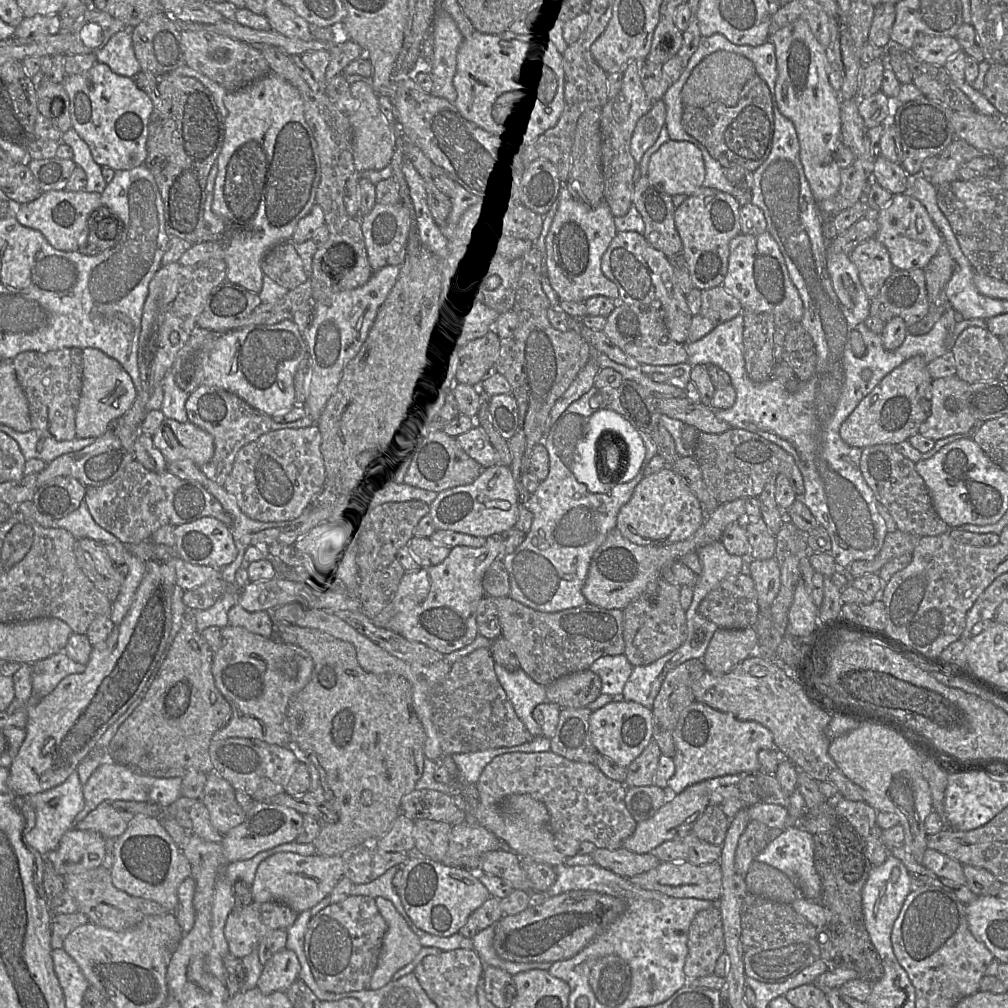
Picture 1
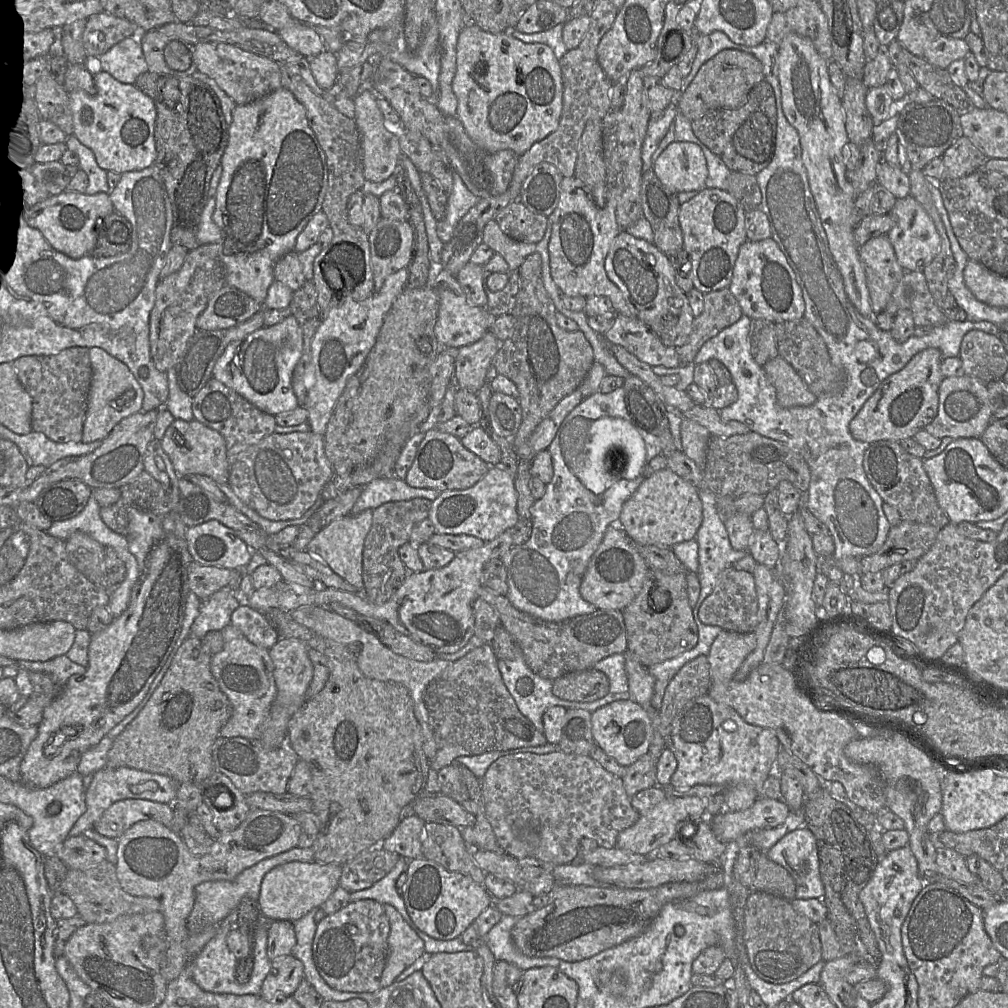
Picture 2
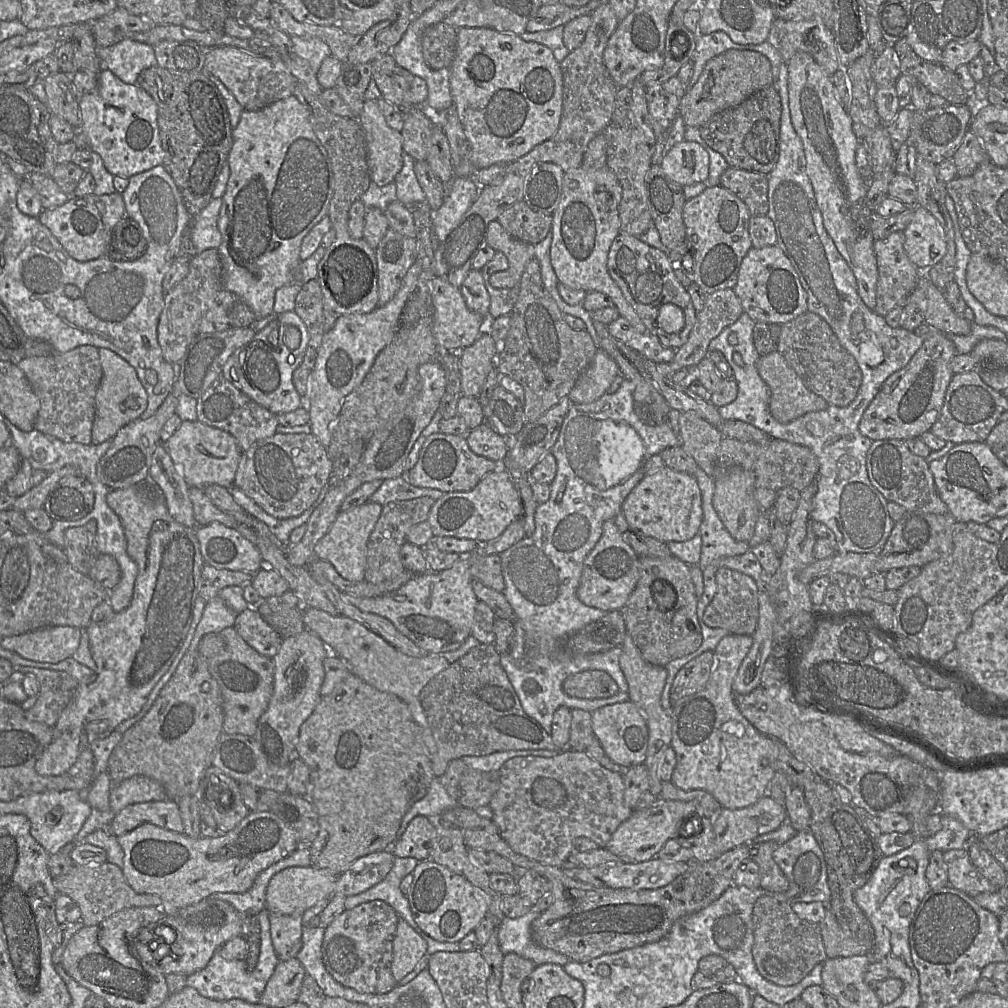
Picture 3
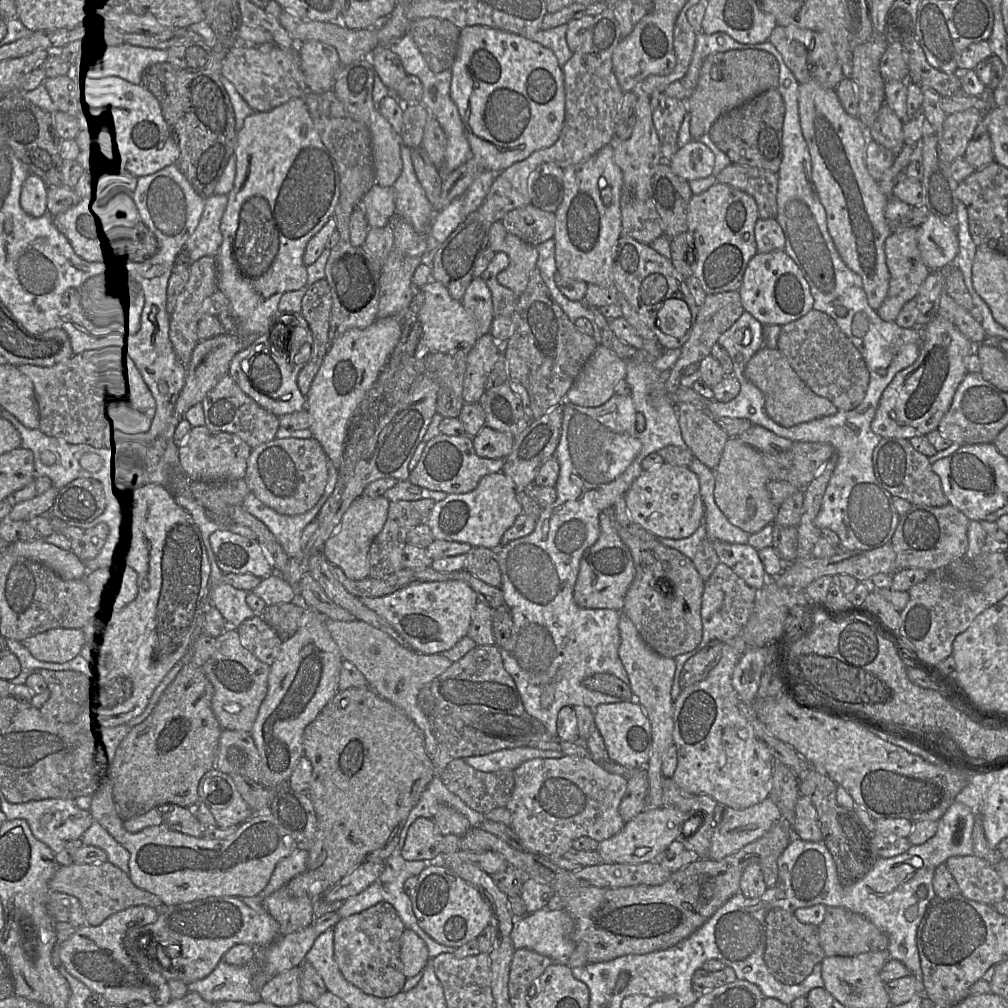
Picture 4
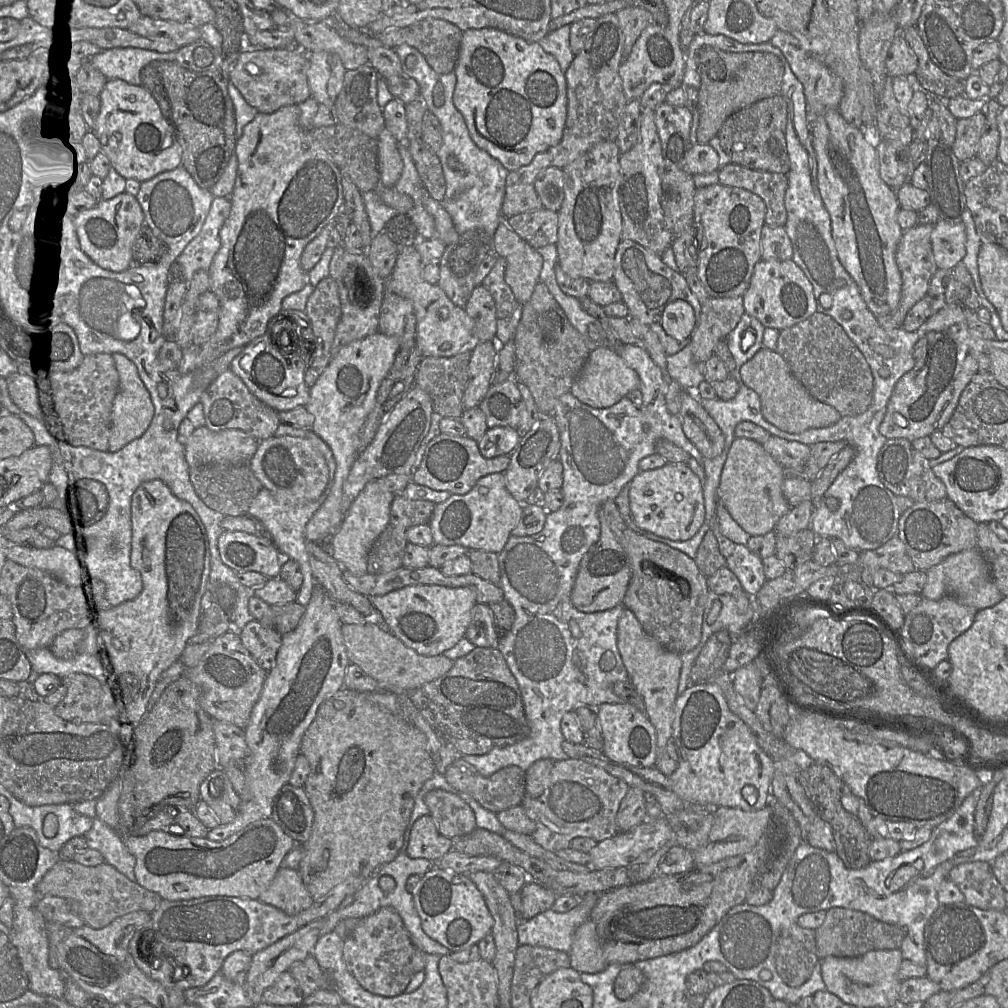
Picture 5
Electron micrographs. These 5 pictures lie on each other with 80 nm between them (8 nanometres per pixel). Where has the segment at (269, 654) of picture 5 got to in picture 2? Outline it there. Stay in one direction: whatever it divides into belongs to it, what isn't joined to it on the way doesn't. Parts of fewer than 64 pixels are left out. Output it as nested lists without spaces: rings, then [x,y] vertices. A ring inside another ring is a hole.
[[[240,604],[232,613],[231,625],[239,629],[250,642],[267,650],[280,639],[264,614],[248,605]]]

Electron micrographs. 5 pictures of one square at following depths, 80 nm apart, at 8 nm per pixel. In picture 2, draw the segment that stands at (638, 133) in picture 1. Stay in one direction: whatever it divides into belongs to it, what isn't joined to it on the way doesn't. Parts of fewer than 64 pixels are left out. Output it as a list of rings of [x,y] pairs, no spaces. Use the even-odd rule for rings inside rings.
[[[671,103],[660,117],[651,117],[642,145],[643,172],[652,168],[652,155],[666,135],[678,113],[676,103]]]

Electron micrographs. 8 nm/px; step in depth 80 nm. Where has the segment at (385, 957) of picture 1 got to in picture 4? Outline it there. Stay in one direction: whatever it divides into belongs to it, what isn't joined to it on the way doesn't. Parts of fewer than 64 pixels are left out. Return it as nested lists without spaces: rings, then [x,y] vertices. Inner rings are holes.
[[[405,928],[402,933],[400,960],[402,973],[408,978],[424,969],[429,959],[425,942],[412,930]]]

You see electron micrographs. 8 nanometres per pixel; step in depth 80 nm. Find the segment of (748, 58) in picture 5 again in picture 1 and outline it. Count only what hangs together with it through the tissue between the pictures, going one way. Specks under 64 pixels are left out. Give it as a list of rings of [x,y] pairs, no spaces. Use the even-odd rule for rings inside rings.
[[[725,50],[706,56],[695,66],[681,91],[684,106],[704,107],[713,102],[720,102],[733,107],[739,100],[744,85],[756,75],[754,64],[748,58]]]

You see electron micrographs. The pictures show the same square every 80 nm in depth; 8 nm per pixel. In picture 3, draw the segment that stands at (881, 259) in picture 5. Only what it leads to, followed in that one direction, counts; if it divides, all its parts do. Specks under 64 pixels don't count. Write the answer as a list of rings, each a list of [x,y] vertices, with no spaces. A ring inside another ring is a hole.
[[[797,52],[787,62],[787,68],[791,121],[803,143],[806,172],[822,214],[824,228],[852,270],[860,298],[874,311],[878,268],[871,221],[875,212],[865,205],[869,182],[855,161],[860,140],[853,132],[851,118],[837,96],[831,76],[810,54]]]

